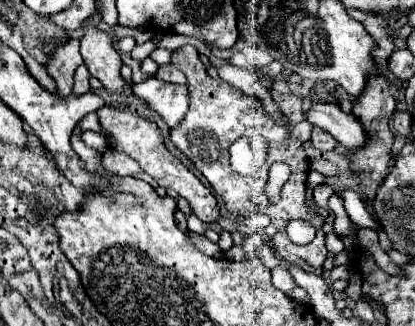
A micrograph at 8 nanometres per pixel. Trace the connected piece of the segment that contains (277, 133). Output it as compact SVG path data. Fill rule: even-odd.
M184 45L184 47L180 47L180 49L176 49L174 53L172 53L172 65L174 67L178 67L184 75L186 75L186 79L188 79L188 89L190 89L190 95L192 95L192 101L190 101L190 109L188 109L188 113L186 113L186 117L182 119L182 125L178 127L178 129L172 129L172 133L170 133L170 141L194 163L194 167L208 179L208 183L212 185L212 189L224 199L224 203L226 203L226 207L228 207L228 211L232 213L232 215L236 215L236 217L248 217L250 213L256 213L256 211L262 211L262 213L266 213L268 217L270 217L270 221L278 227L278 233L272 237L272 243L276 245L276 247L282 247L282 249L286 249L286 251L290 251L292 255L296 255L296 257L302 257L304 261L308 261L312 267L322 267L322 263L324 263L324 259L328 257L328 249L326 249L326 235L325 235L325 245L324 245L324 237L314 237L314 241L310 241L308 245L296 245L296 243L292 243L290 239L288 239L288 235L286 235L286 227L288 227L288 223L290 221L294 221L294 219L302 219L302 221L312 221L314 217L320 217L320 215L316 215L316 213L306 205L304 205L304 189L306 189L306 177L308 177L308 157L306 157L306 153L304 153L304 149L302 149L302 145L300 143L296 143L296 141L288 141L288 137L286 137L286 131L284 131L284 127L282 125L278 125L276 121L272 121L268 115L266 115L266 111L264 111L264 105L262 105L262 101L258 99L258 97L254 97L254 95L246 95L244 91L240 91L240 89L234 89L234 87L230 87L228 83L224 83L222 79L212 79L208 73L206 73L206 69L204 69L204 65L200 63L200 59L198 59L198 51L196 51L196 47L192 47L192 45ZM250 133L258 133L258 135L264 135L266 139L268 139L268 143L270 143L270 159L268 159L268 169L270 169L270 165L272 163L286 163L290 169L292 169L292 173L290 173L290 179L284 183L284 187L282 187L282 193L280 193L280 201L276 201L276 203L270 203L270 197L266 195L266 183L268 183L268 169L262 169L262 173L258 173L258 175L254 175L254 177L242 177L242 175L238 175L238 173L234 173L232 169L230 169L230 157L228 157L228 147L238 139L238 137L242 137L242 135L250 135Z

